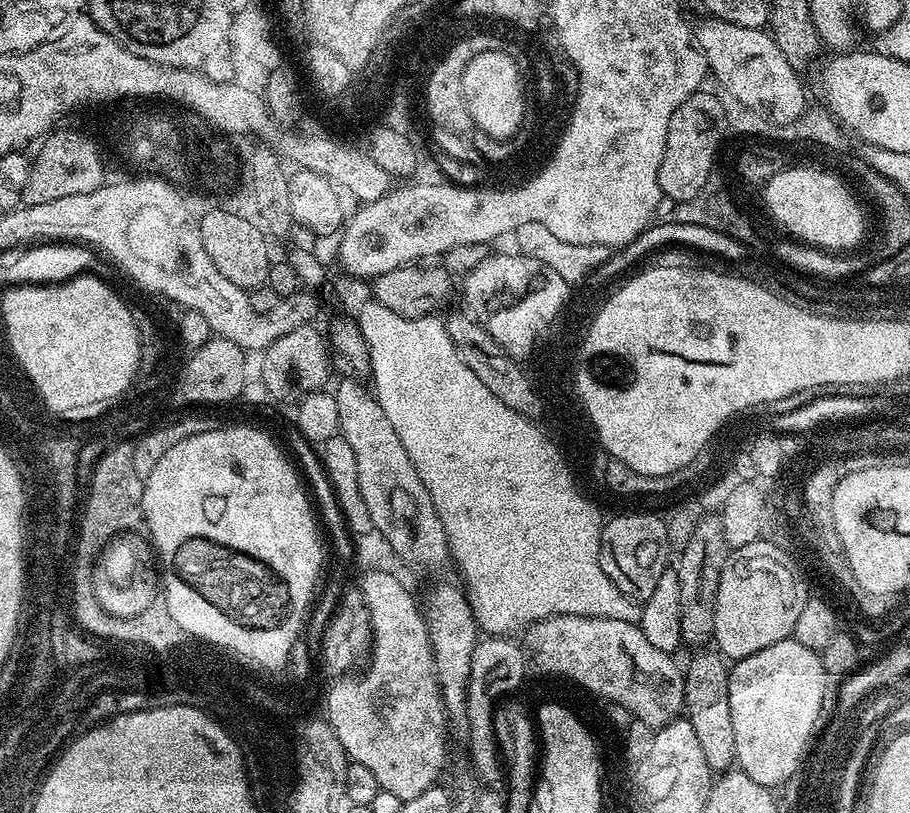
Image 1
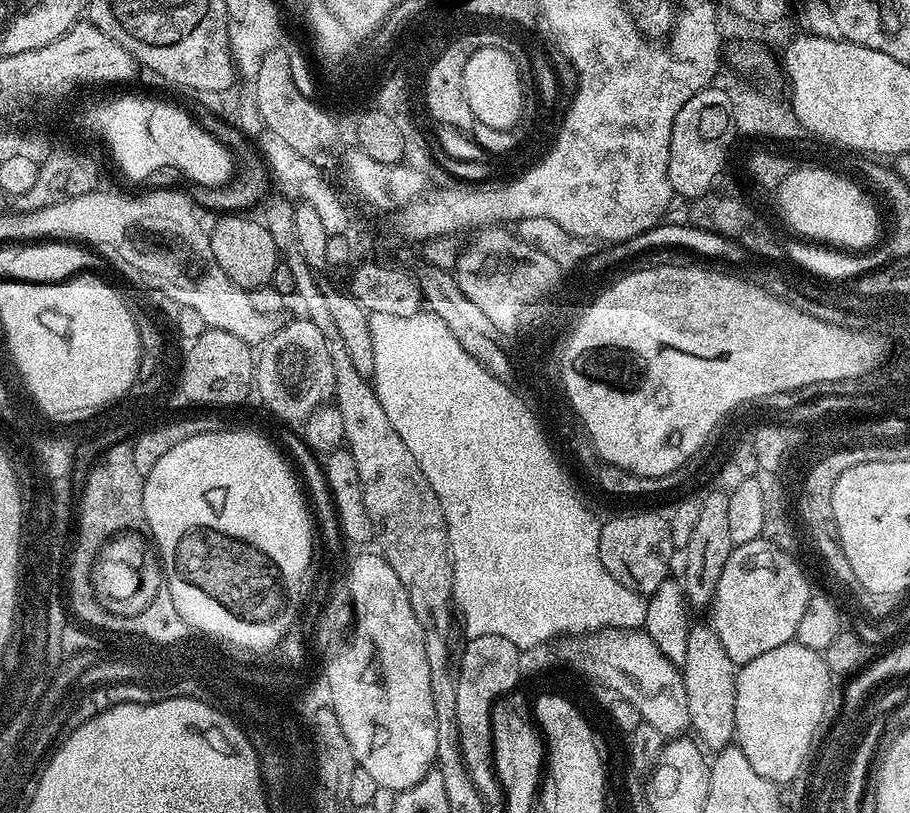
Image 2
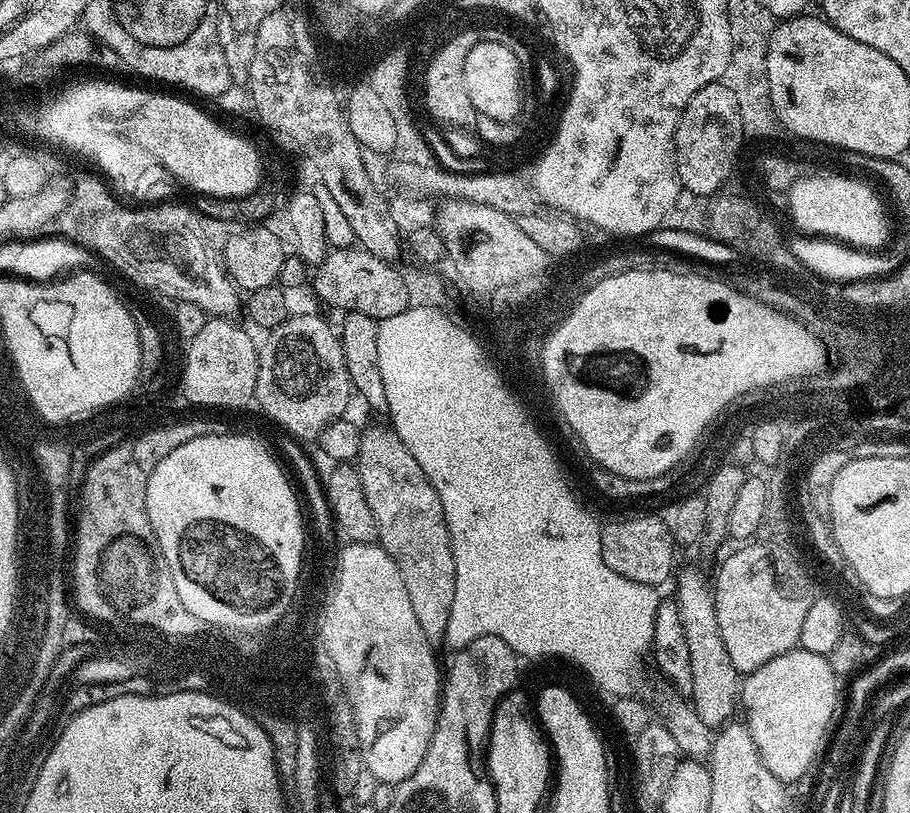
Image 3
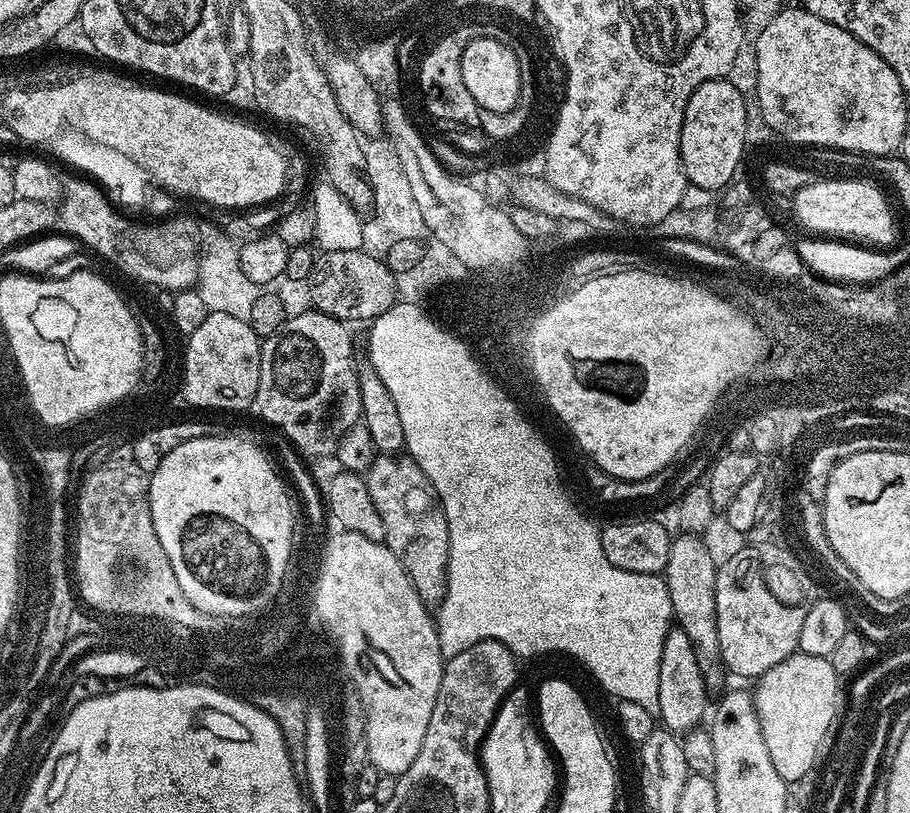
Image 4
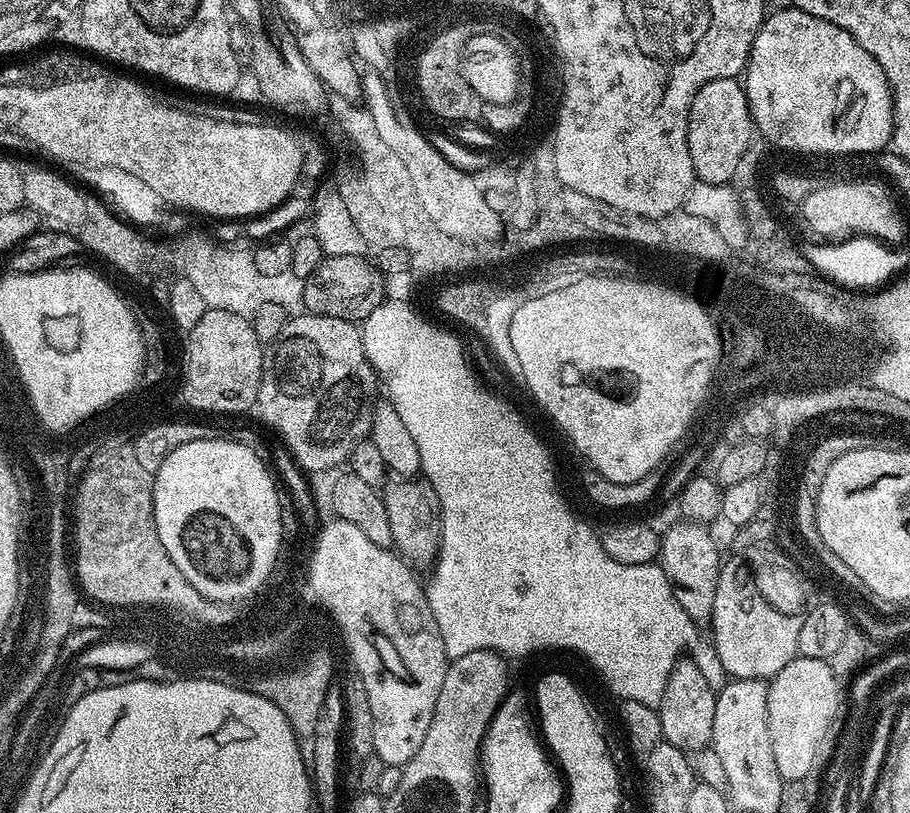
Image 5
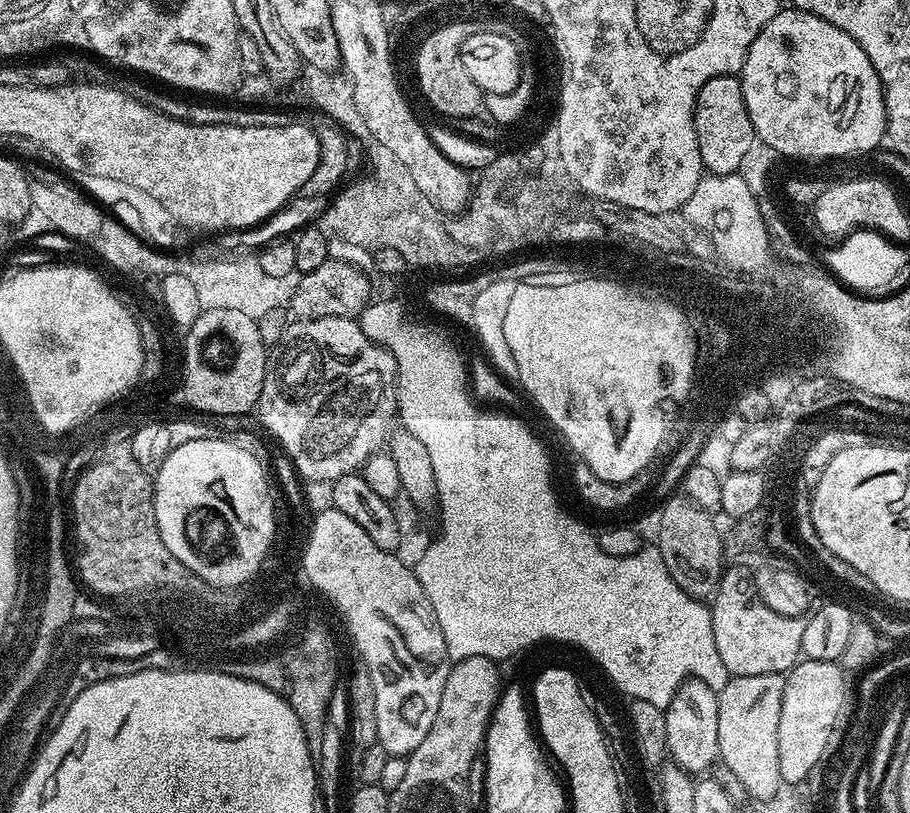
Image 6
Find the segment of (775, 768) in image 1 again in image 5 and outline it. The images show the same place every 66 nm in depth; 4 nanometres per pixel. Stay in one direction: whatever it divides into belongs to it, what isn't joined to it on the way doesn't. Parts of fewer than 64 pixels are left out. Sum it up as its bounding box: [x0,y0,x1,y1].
[768,655,841,782]

